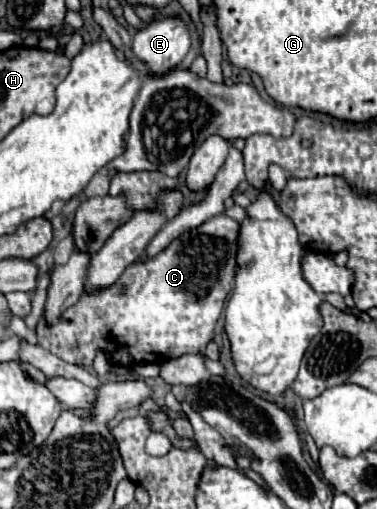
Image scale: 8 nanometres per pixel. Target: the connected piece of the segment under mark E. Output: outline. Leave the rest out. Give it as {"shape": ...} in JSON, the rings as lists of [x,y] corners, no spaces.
{"shape":[[[180,16],[152,20],[144,30],[138,30],[132,42],[134,54],[150,66],[152,72],[168,72],[178,66],[192,44],[188,22]]]}

